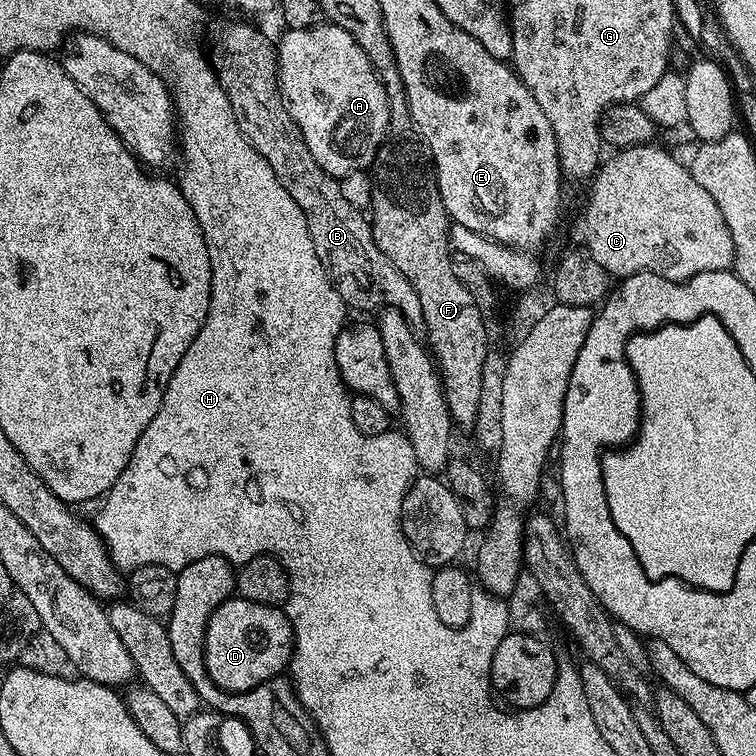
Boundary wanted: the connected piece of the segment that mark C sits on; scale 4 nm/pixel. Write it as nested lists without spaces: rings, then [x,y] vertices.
[[[651,143],[622,148],[601,163],[591,181],[592,193],[584,208],[583,243],[586,250],[612,278],[657,272],[669,282],[683,282],[699,272],[729,271],[736,255],[722,210],[718,210],[714,198],[710,198],[710,194],[694,182],[691,171],[685,165],[683,168],[666,149],[656,147],[655,143]]]

